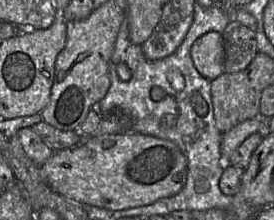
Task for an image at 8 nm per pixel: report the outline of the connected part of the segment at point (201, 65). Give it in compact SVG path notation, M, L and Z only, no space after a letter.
M210 31L198 38L191 47L191 57L197 71L209 81L224 72L224 40L221 33Z

